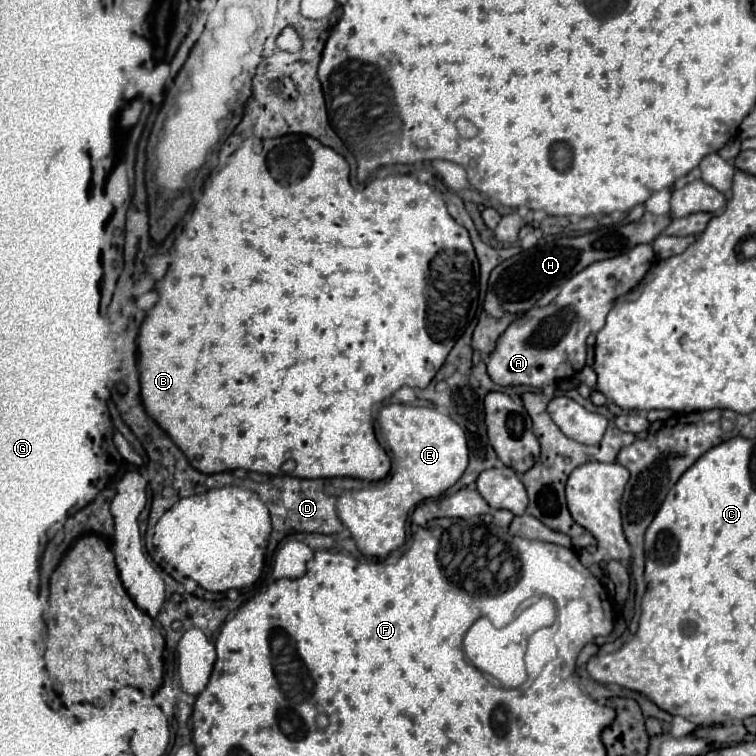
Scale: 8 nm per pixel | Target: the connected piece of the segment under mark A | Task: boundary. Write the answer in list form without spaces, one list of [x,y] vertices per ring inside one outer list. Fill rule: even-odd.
[[[639,244],[621,256],[591,264],[589,268],[567,280],[549,306],[531,308],[503,332],[493,356],[487,362],[487,372],[493,382],[501,386],[545,386],[577,374],[585,366],[587,336],[597,334],[605,326],[605,318],[611,310],[613,298],[633,290],[643,280],[653,262],[653,246]]]

